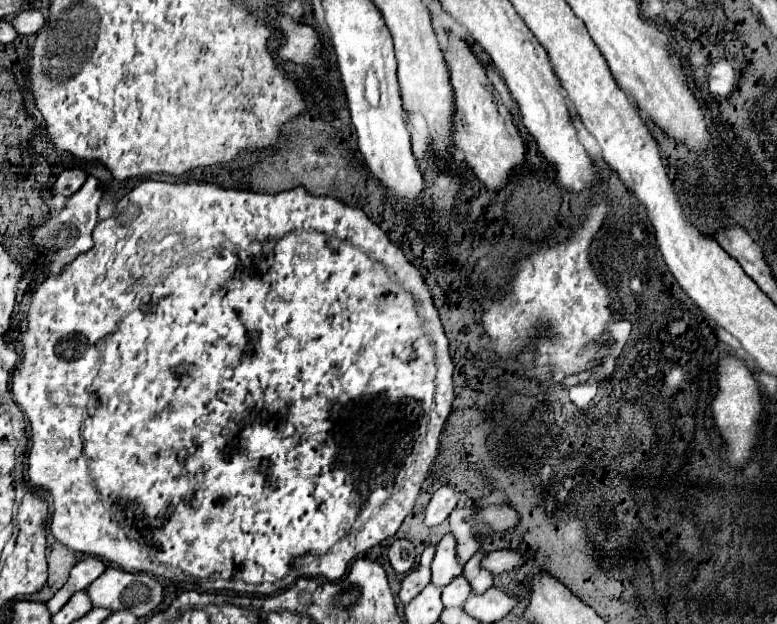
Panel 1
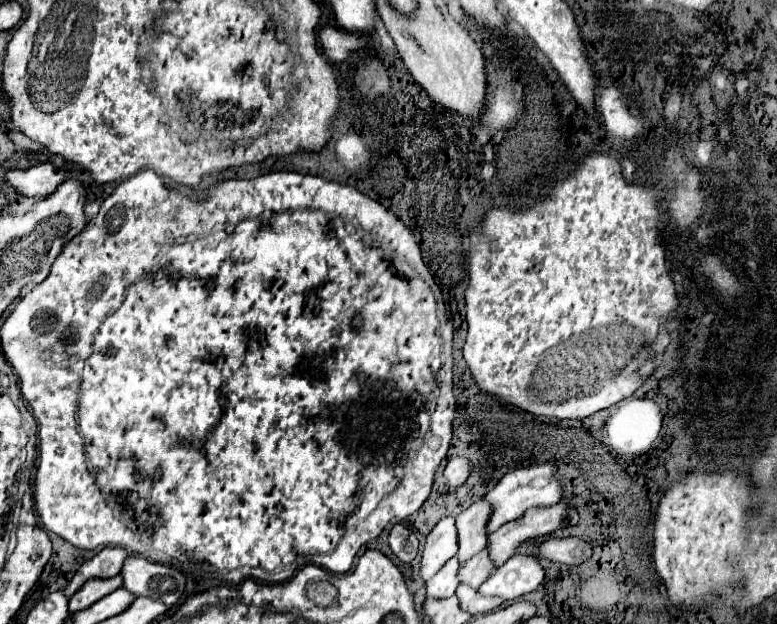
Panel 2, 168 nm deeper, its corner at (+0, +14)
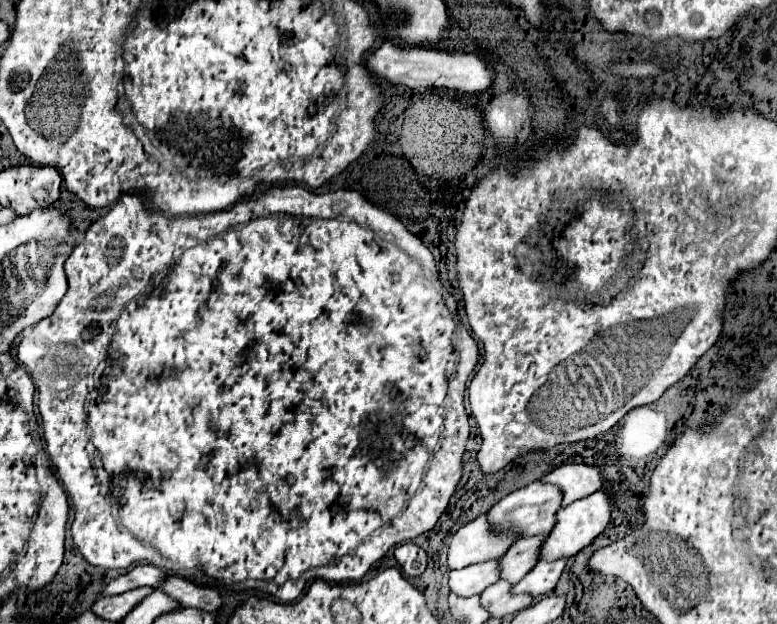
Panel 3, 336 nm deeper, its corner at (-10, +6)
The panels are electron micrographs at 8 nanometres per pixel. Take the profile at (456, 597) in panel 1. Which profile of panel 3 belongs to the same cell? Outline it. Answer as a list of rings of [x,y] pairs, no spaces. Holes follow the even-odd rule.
[[[545,536],[535,538],[521,538],[499,558],[499,578],[513,584],[519,582],[529,570],[531,564],[537,562],[537,550],[539,542],[543,542]]]

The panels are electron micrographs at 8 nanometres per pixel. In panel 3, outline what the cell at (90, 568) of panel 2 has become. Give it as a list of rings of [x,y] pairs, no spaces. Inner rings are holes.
[[[139,564],[129,568],[125,574],[117,576],[111,580],[103,590],[101,596],[111,596],[111,594],[121,594],[139,586],[157,586],[167,574],[161,568],[155,568],[151,564]]]

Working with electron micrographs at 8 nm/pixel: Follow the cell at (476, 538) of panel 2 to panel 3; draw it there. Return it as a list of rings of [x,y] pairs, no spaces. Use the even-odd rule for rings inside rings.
[[[533,482],[525,488],[519,488],[507,494],[503,500],[499,500],[487,512],[487,520],[491,522],[491,526],[495,526],[495,530],[503,538],[521,540],[521,538],[529,538],[535,534],[549,534],[551,526],[555,524],[555,510],[559,510],[559,506],[561,506],[561,492],[557,486]]]

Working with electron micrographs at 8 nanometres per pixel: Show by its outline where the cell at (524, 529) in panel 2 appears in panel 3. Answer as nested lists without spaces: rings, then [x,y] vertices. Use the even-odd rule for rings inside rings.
[[[599,490],[599,492],[595,492],[595,494],[591,494],[583,500],[577,500],[573,504],[569,504],[567,508],[557,510],[555,526],[539,548],[539,560],[549,560],[551,562],[551,560],[557,560],[557,558],[575,556],[579,550],[589,546],[593,542],[593,538],[597,538],[605,530],[609,518],[611,518],[611,500],[609,500],[605,490]]]

